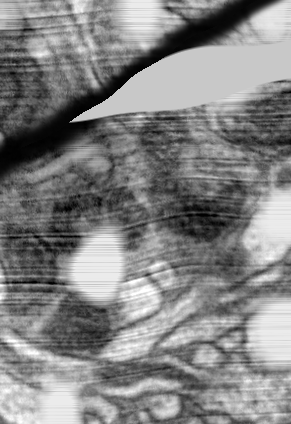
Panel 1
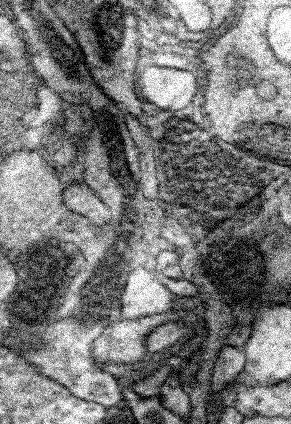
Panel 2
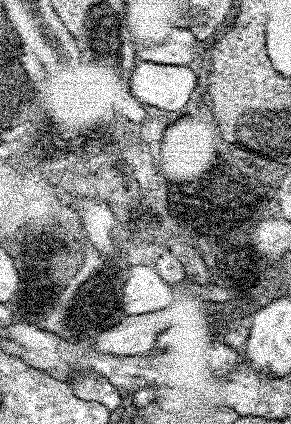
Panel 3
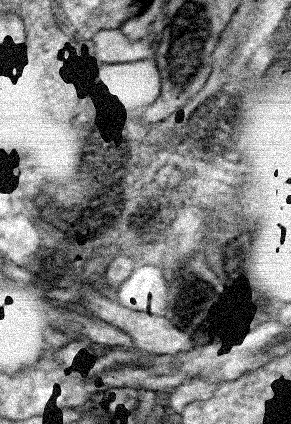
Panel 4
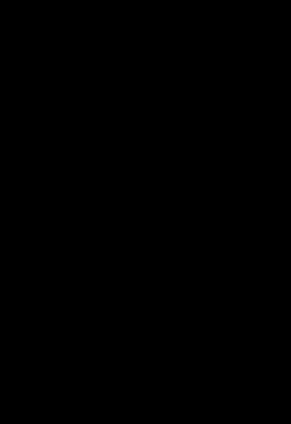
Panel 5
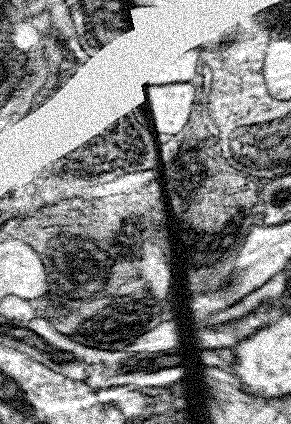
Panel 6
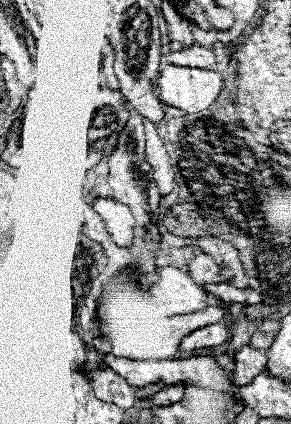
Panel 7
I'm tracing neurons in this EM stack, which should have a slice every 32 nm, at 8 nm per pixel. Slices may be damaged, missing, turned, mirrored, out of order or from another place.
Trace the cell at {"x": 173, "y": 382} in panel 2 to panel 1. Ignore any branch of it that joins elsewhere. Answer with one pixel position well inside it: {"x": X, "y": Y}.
{"x": 165, "y": 407}

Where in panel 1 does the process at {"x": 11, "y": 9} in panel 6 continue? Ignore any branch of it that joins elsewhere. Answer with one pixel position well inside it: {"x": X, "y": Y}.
{"x": 38, "y": 50}

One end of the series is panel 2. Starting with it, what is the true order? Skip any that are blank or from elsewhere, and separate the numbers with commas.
2, 7, 3, 4, 1, 6

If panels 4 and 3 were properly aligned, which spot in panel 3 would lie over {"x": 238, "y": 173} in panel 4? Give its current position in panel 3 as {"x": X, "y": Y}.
{"x": 52, "y": 173}

